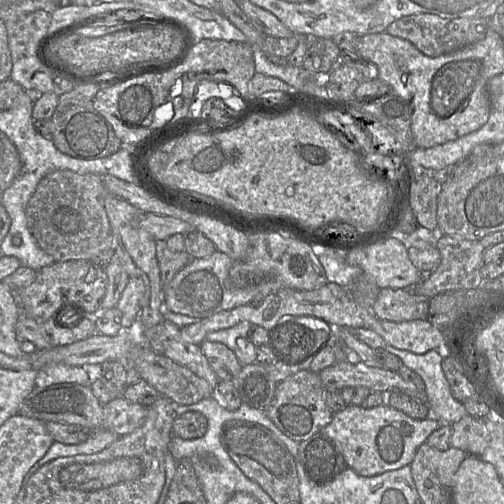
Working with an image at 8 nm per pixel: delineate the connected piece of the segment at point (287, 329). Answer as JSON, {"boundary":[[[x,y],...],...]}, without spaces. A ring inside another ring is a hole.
{"boundary":[[[285,315],[279,321],[278,324],[270,330],[270,346],[274,351],[278,360],[285,362],[295,370],[300,369],[301,364],[322,345],[329,343],[329,338],[334,334],[334,327],[321,318],[314,316],[291,316]]]}

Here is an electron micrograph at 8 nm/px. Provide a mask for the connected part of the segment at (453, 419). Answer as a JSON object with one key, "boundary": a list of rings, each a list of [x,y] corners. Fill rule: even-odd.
{"boundary":[[[388,344],[384,349],[396,355],[402,363],[421,376],[425,383],[428,408],[441,425],[453,425],[468,414],[463,403],[451,394],[448,381],[442,370],[443,358],[432,349],[425,354],[414,354]]]}

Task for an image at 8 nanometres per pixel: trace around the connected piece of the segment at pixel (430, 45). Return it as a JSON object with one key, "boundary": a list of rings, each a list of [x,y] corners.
{"boundary":[[[418,13],[395,20],[386,28],[385,32],[411,42],[426,56],[437,57],[482,40],[490,28],[489,18],[447,19],[435,14]]]}

